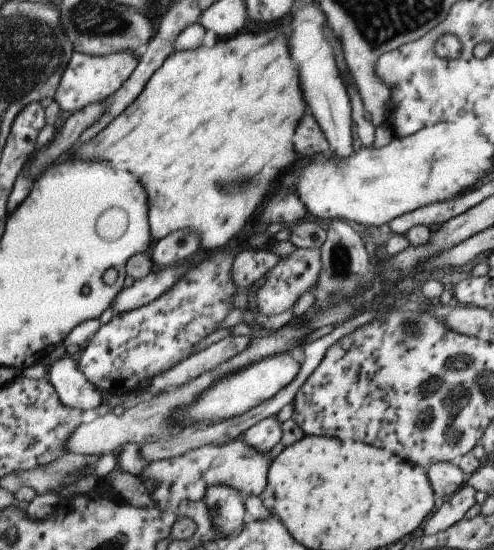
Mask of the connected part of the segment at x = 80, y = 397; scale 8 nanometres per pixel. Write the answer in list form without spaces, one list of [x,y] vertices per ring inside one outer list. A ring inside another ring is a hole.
[[[65,355],[54,360],[49,367],[49,379],[61,402],[69,408],[86,411],[101,406],[99,391],[88,379],[73,356]]]

